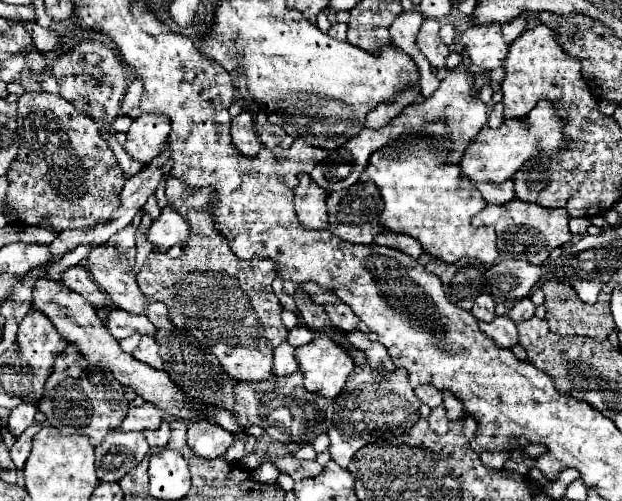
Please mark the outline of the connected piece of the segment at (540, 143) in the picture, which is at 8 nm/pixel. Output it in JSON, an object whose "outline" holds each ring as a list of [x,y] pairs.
{"outline":[[[539,102],[533,112],[529,112],[527,120],[507,120],[503,122],[497,130],[493,128],[483,128],[467,146],[463,160],[461,160],[461,176],[467,176],[473,182],[505,182],[513,176],[515,170],[519,170],[521,164],[525,164],[529,160],[529,156],[539,154],[541,150],[545,150],[545,154],[555,154],[563,142],[563,120],[557,116],[557,112],[553,110],[553,106],[549,106],[549,102]]]}

